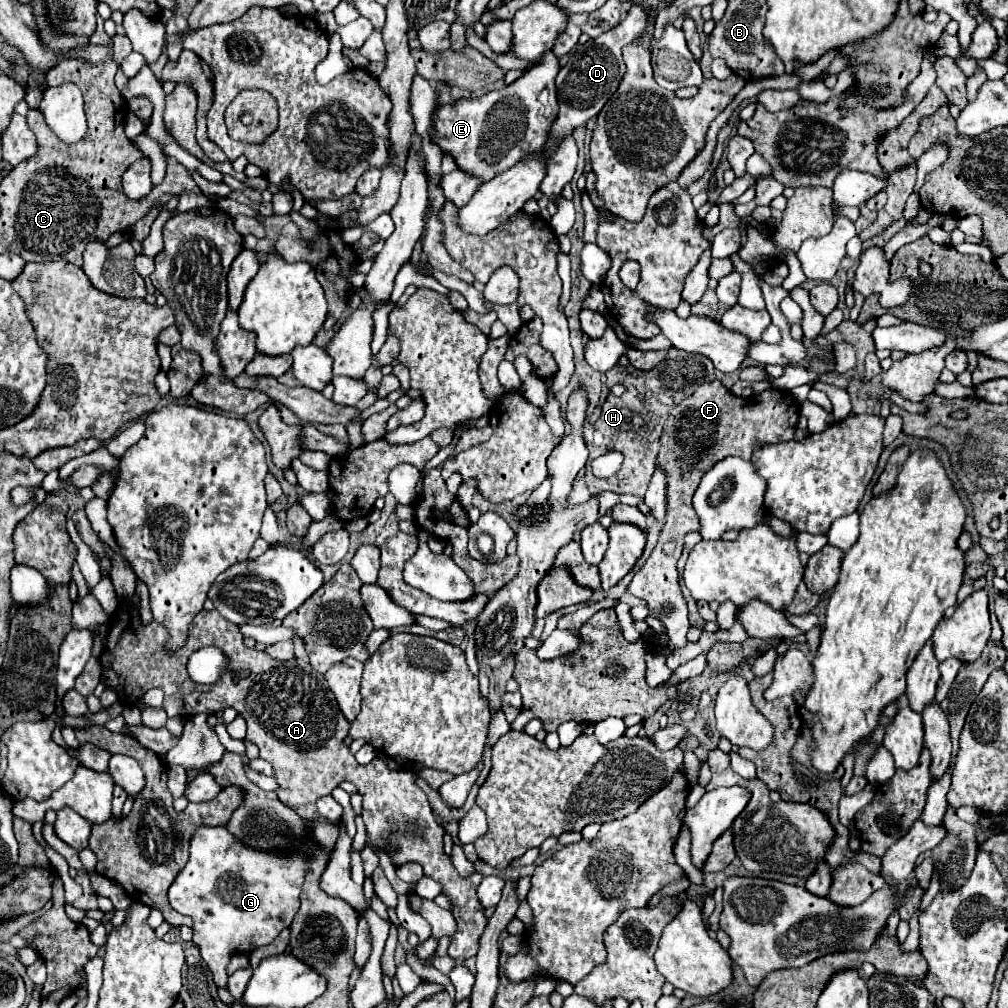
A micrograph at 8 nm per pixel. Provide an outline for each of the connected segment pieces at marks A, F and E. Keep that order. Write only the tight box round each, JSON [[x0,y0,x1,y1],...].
[[101,602,487,960],[629,382,799,648],[431,52,559,182]]

